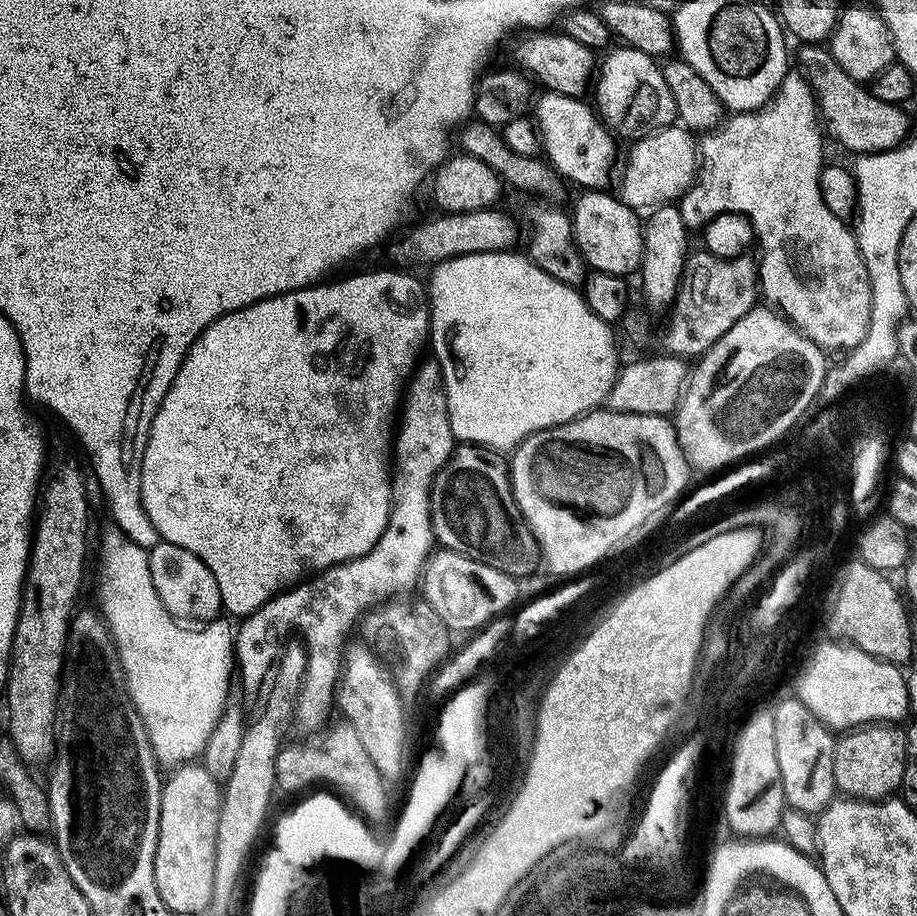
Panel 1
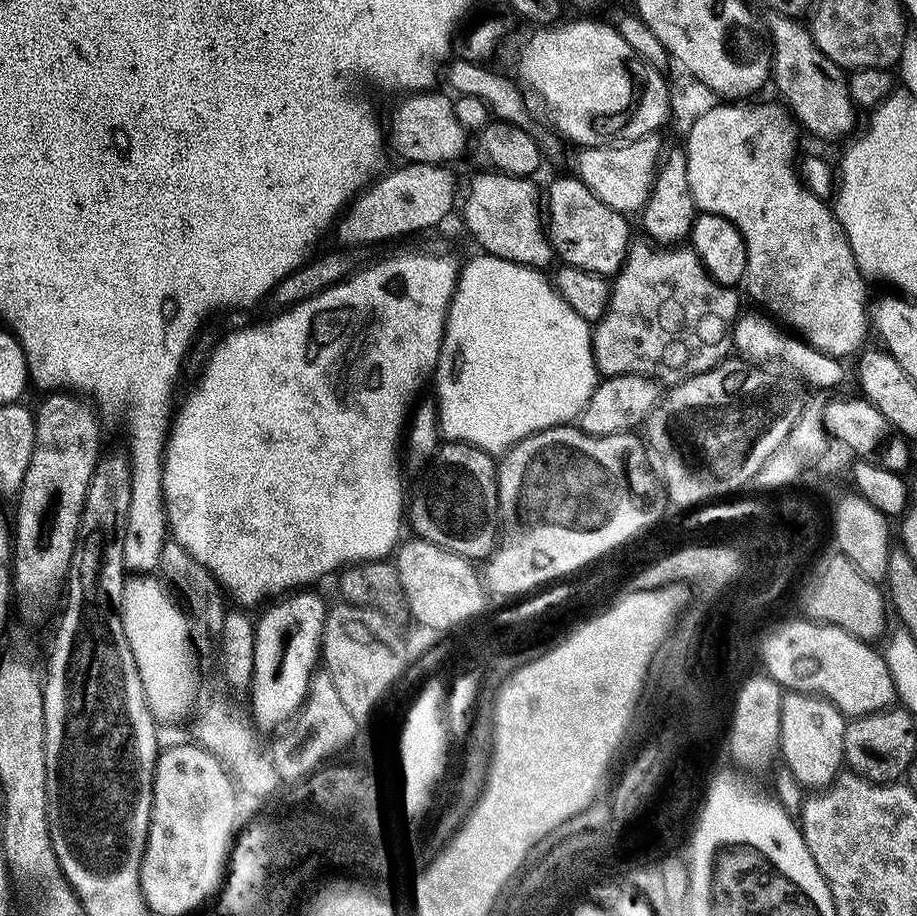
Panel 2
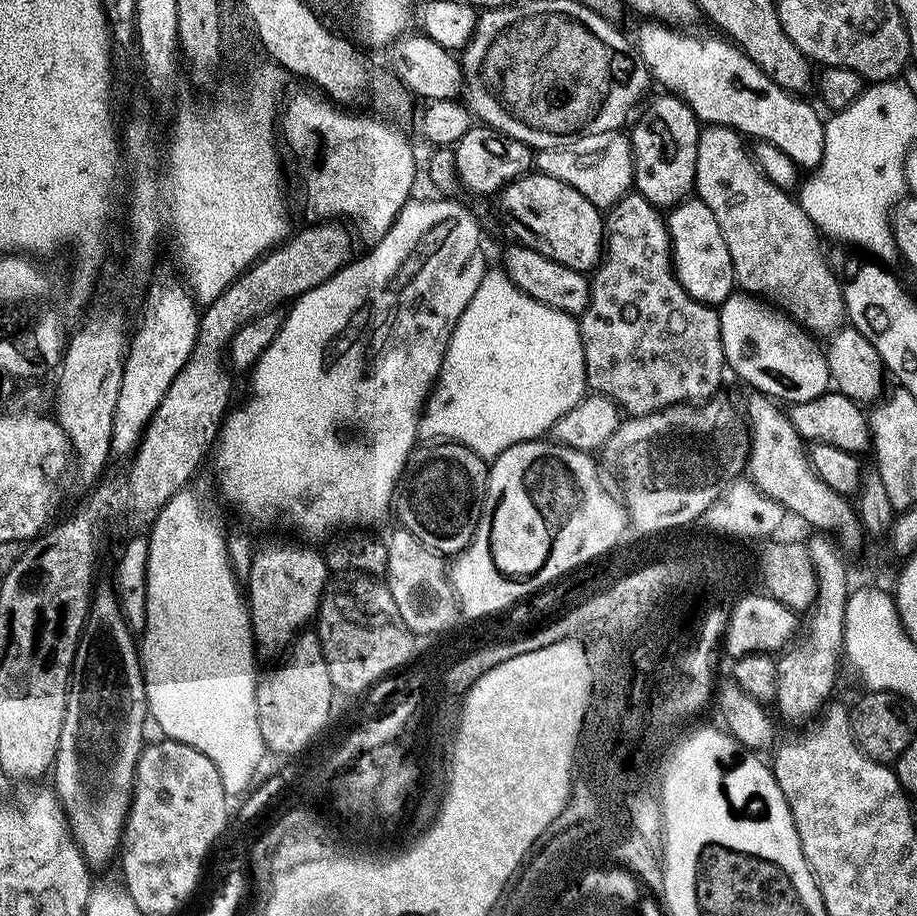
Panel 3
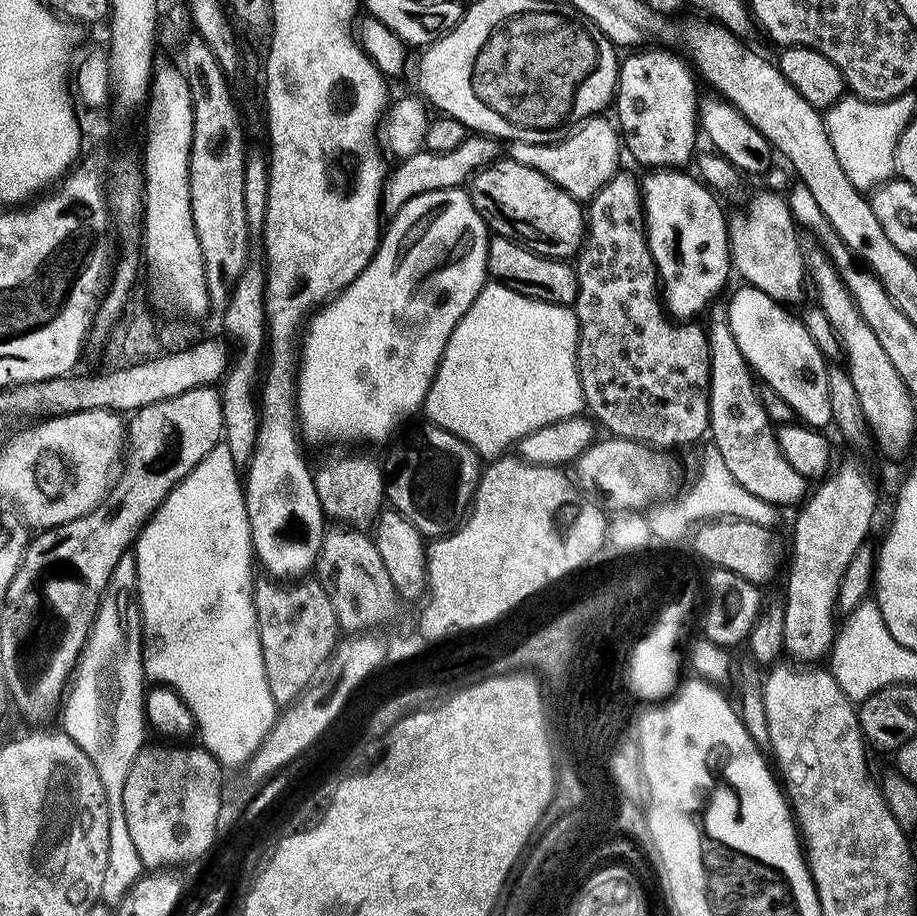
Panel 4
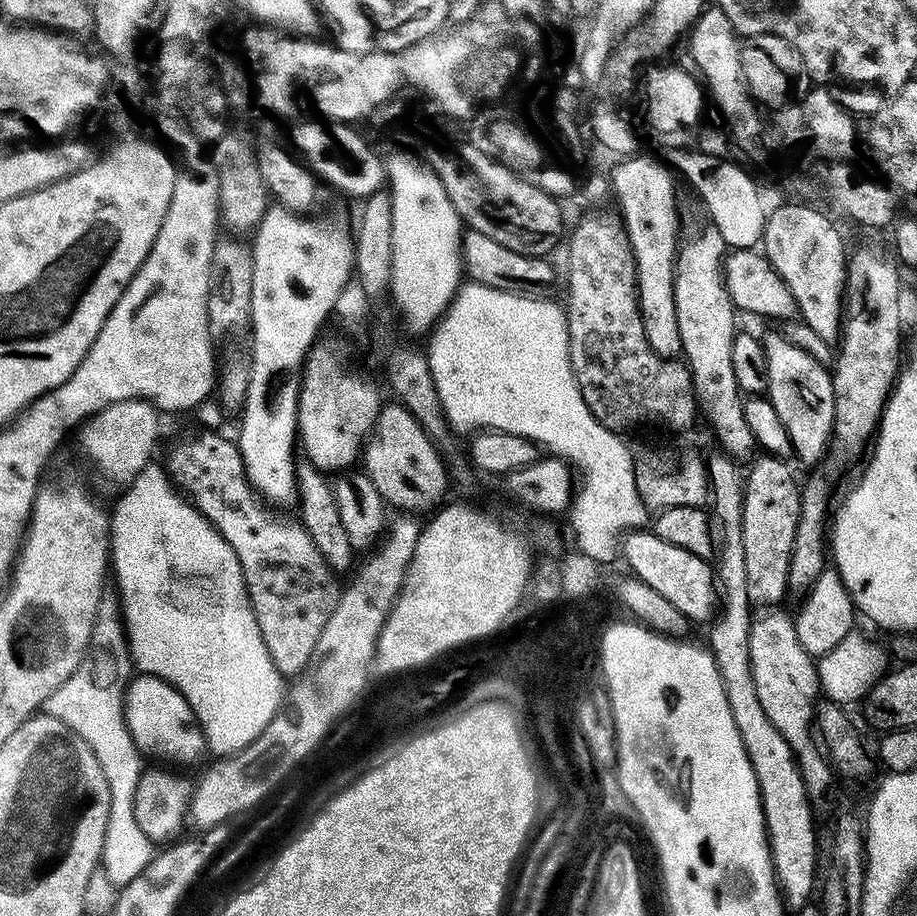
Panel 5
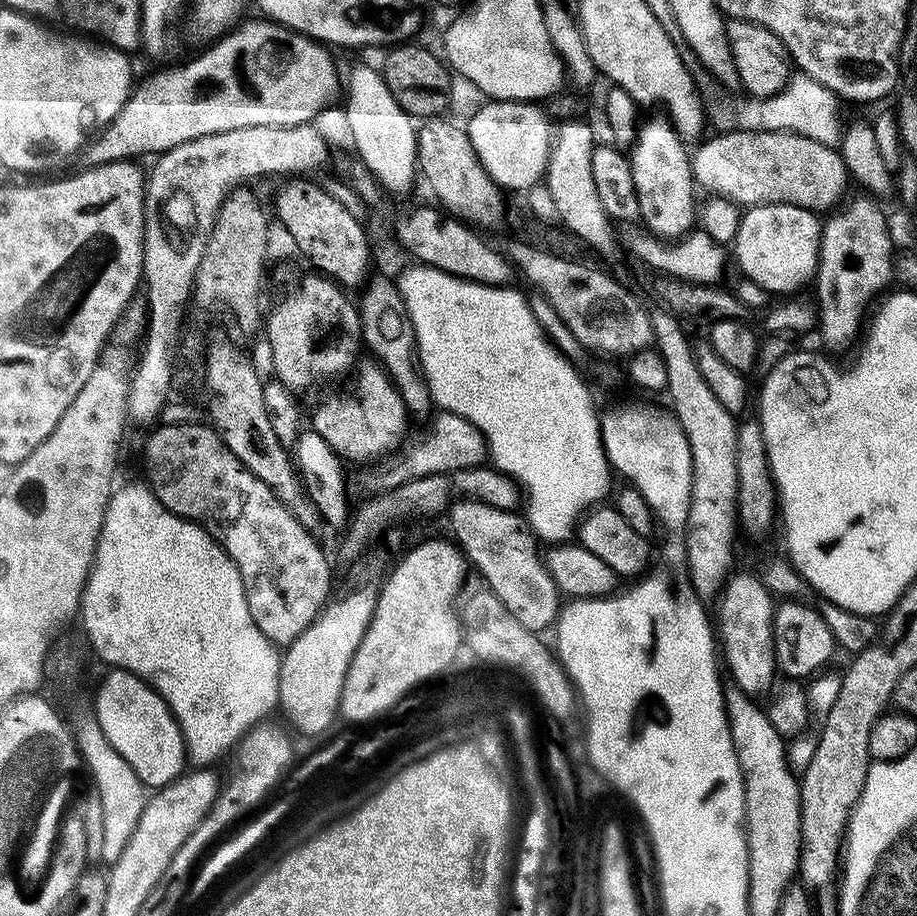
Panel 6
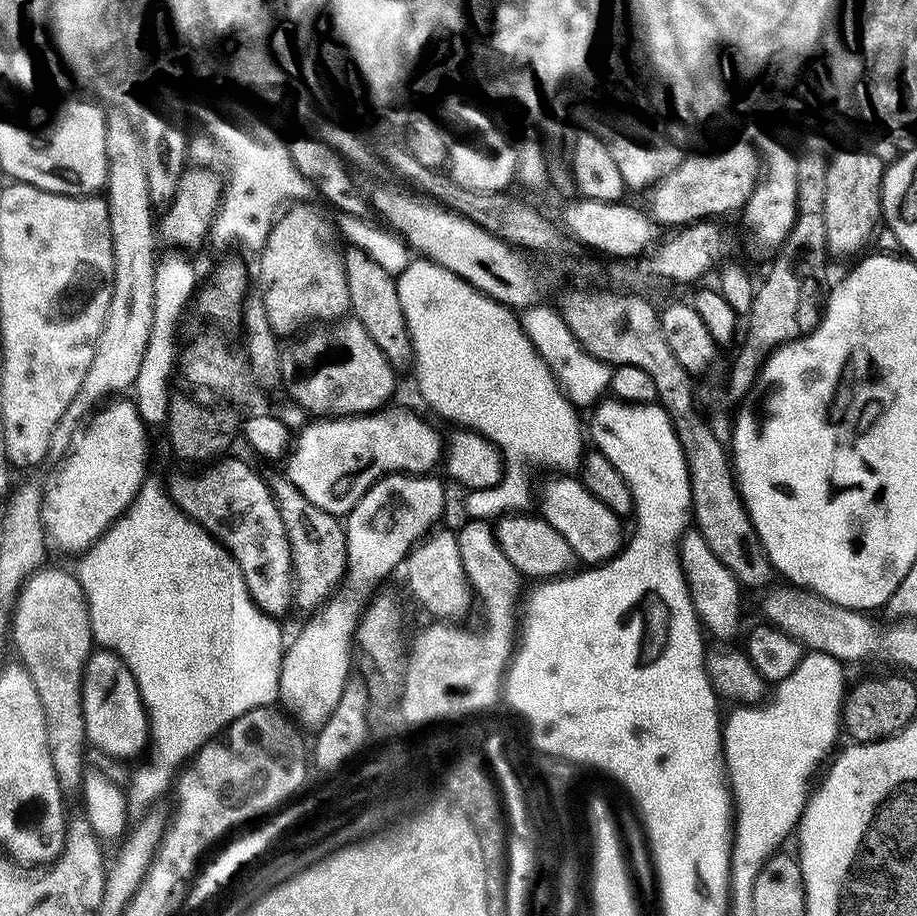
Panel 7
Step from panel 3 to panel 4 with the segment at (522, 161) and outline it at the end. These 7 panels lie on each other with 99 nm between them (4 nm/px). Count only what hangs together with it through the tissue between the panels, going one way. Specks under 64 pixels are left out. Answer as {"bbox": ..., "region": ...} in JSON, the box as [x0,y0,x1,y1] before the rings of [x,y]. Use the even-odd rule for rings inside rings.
{"bbox":[380,134,501,218],"region":[[[472,134],[458,144],[454,150],[435,154],[421,150],[410,157],[401,159],[397,168],[387,173],[384,178],[384,189],[380,192],[380,206],[385,217],[391,218],[402,210],[402,206],[410,198],[421,196],[427,192],[436,192],[439,188],[459,188],[467,185],[472,177],[488,164],[501,159],[501,141],[479,134]]]}

